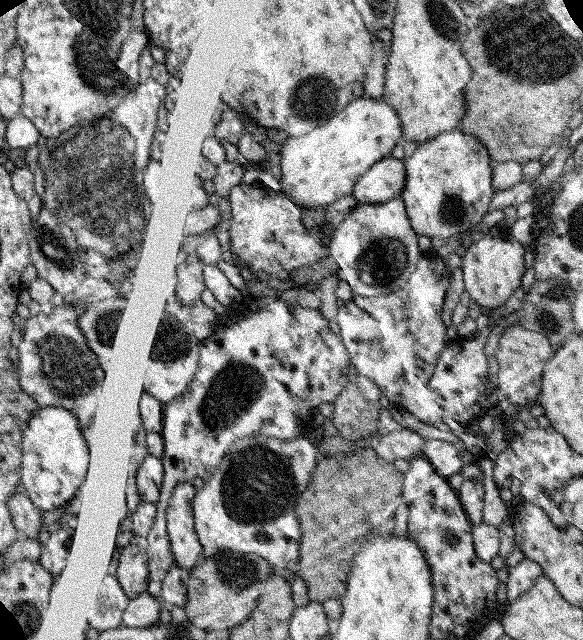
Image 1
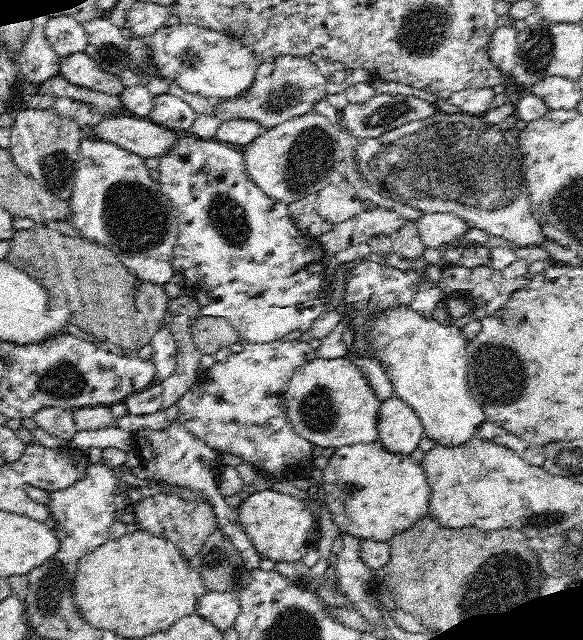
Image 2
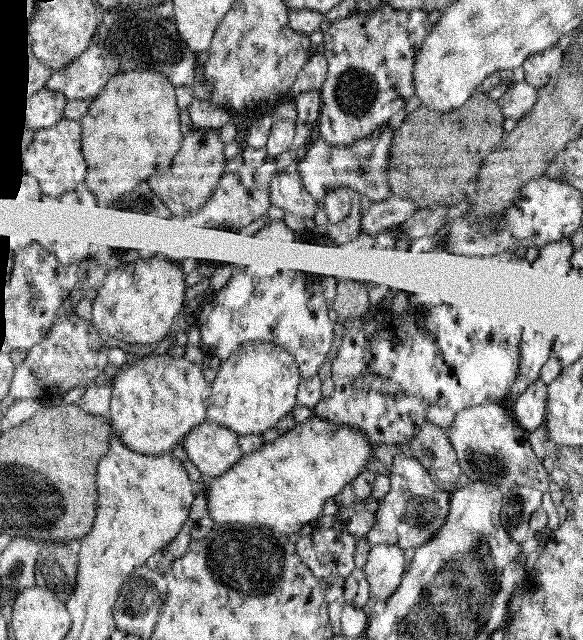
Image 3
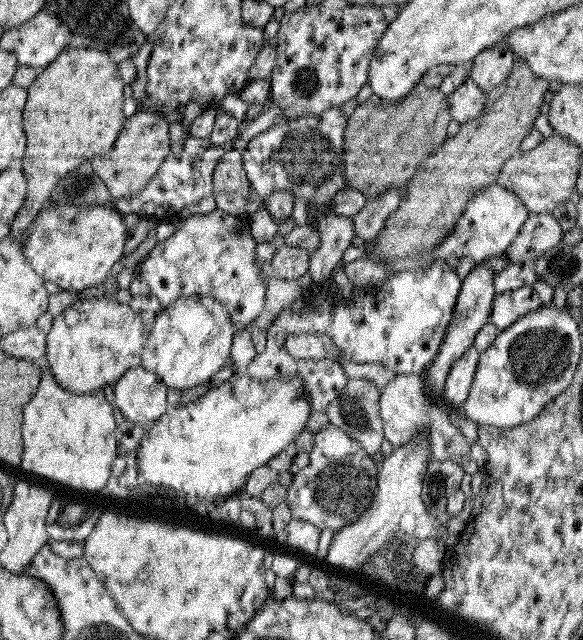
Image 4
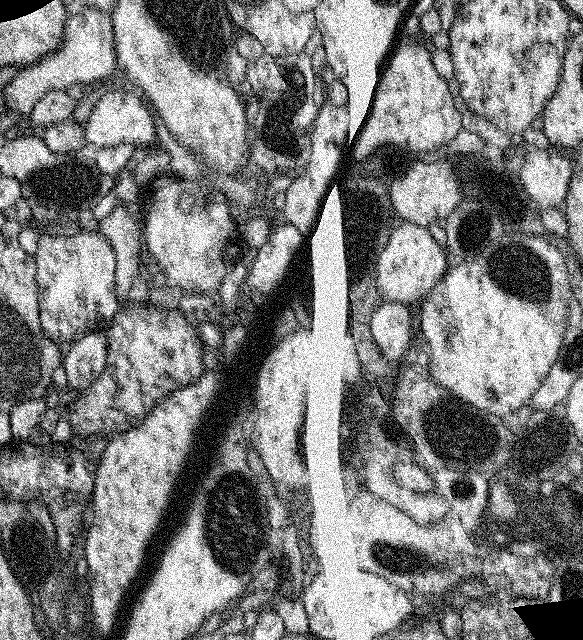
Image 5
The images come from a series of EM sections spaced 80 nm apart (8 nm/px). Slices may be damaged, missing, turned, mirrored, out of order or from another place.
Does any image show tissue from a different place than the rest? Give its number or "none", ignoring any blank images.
5

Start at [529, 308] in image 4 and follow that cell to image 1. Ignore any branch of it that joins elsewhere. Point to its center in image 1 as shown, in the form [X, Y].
[148, 479]

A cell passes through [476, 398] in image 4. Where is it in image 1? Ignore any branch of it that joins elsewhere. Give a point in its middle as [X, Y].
[54, 459]

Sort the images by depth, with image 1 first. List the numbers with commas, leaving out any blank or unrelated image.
1, 2, 3, 4

